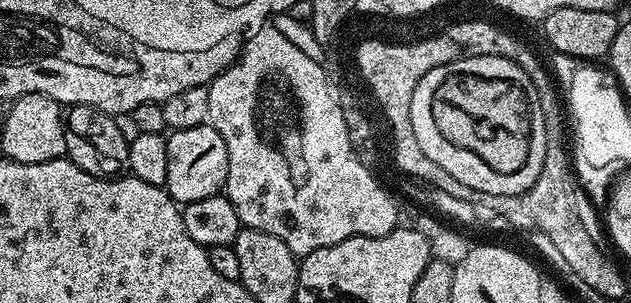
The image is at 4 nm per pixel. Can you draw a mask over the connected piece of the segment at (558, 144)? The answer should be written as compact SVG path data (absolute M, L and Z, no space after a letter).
M462 20L459 24L454 24L448 28L449 35L453 36L455 41L460 42L460 48L467 56L503 56L506 60L510 60L513 64L518 64L520 70L524 70L524 74L528 74L528 78L532 82L532 86L536 86L536 94L540 98L540 110L544 110L544 126L546 127L546 157L544 158L544 166L540 170L540 178L536 178L536 182L526 192L521 192L515 196L501 196L500 194L481 193L480 201L481 207L487 208L488 213L495 216L501 216L507 225L515 224L518 228L535 228L542 236L547 236L548 239L554 243L554 248L560 255L566 259L566 268L571 273L578 269L578 260L580 258L594 258L588 256L592 250L592 238L588 236L584 230L583 223L578 224L578 216L574 216L574 184L570 184L570 175L574 172L566 172L566 162L571 159L571 153L568 152L562 156L562 151L568 148L568 141L566 141L566 120L562 117L562 108L564 112L564 104L561 100L558 101L558 92L554 89L556 80L548 71L547 65L538 61L538 56L530 48L525 48L516 37L510 32L505 32L502 28L497 28L490 20Z

